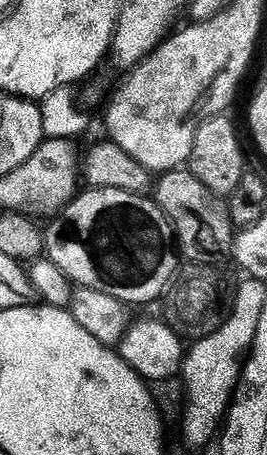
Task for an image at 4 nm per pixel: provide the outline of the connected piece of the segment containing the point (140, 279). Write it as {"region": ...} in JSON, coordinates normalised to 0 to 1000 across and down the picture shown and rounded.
{"region":[[[371,409],[307,413],[187,484],[165,497],[169,565],[225,589],[225,598],[247,602],[266,622],[375,633],[375,642],[404,642],[404,651],[434,651],[434,659],[453,664],[562,664],[577,653],[581,662],[633,624],[652,587],[670,582],[644,490],[622,479],[622,468],[577,446],[573,433],[543,424],[498,426],[464,413]]]}

